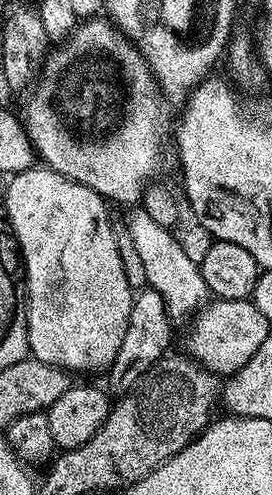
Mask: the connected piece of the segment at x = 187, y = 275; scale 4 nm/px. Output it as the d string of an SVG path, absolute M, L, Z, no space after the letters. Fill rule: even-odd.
M141 206L132 207L125 228L142 258L146 285L163 296L170 319L192 317L210 297L200 265L188 259L172 229L160 226Z

